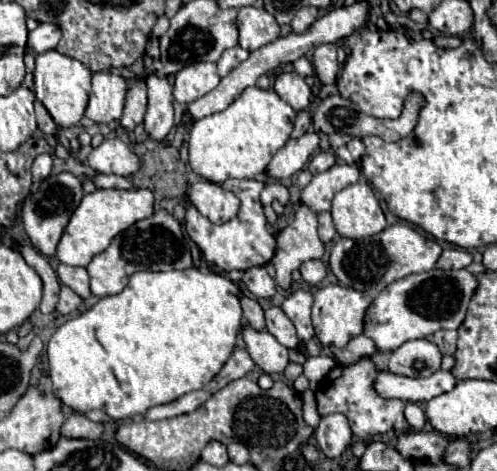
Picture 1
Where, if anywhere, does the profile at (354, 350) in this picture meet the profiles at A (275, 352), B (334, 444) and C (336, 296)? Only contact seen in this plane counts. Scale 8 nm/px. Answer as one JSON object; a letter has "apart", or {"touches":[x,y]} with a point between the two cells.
{"A":"apart","B":"apart","C":{"touches":[348,342]}}

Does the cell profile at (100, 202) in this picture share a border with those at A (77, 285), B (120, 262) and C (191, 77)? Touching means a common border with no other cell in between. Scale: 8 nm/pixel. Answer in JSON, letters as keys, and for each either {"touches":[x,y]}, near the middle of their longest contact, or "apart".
{"A":{"touches":[72,265]},"B":{"touches":[119,233]},"C":"apart"}

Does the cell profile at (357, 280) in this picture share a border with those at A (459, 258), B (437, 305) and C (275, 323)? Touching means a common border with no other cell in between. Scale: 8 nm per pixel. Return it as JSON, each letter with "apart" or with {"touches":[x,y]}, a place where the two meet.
{"A":{"touches":[438,258]},"B":{"touches":[404,277]},"C":"apart"}

